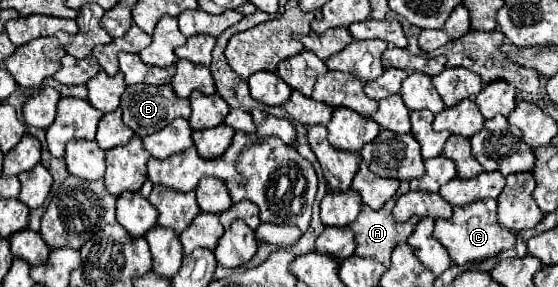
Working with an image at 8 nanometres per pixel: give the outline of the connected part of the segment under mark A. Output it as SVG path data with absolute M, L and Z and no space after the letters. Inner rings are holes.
M391 199L385 203L383 209L373 211L367 205L363 205L359 217L349 225L355 233L355 255L359 257L373 257L381 261L385 267L391 265L391 251L409 239L415 225L419 223L419 217L411 217L405 223L395 221L393 217L395 201Z

